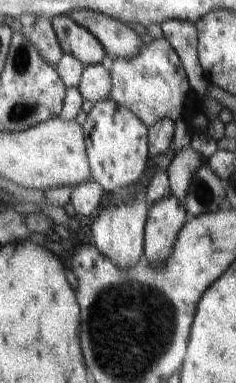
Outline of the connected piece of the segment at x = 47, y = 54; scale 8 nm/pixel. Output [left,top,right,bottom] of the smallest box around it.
[27,18,63,67]

